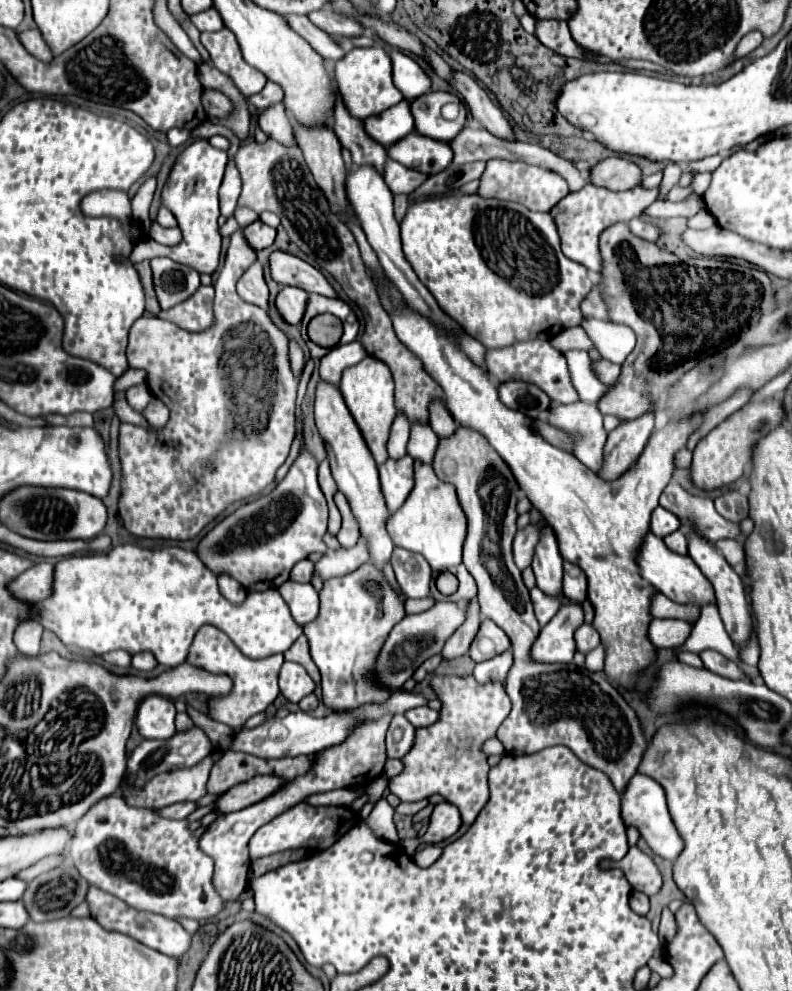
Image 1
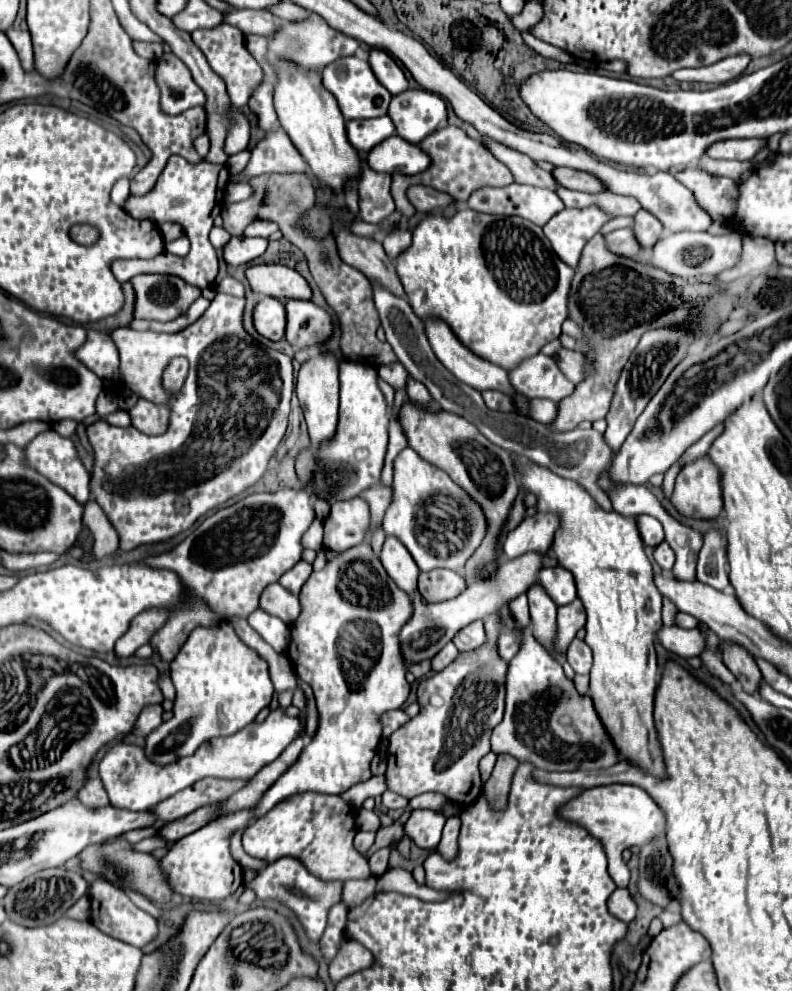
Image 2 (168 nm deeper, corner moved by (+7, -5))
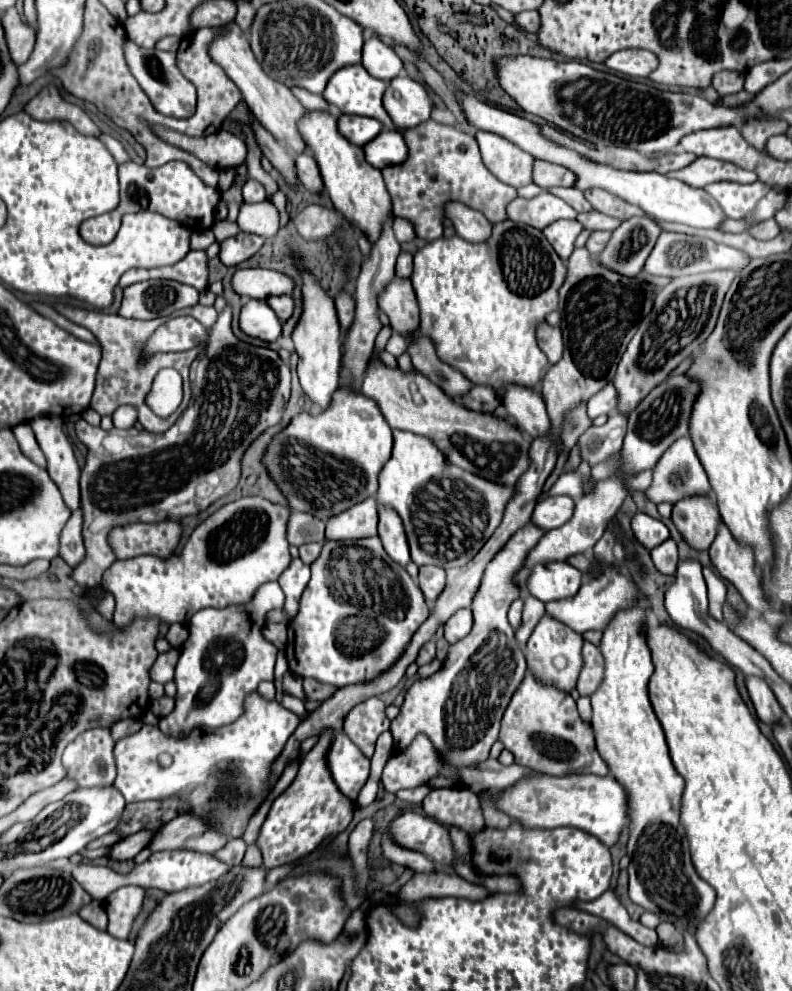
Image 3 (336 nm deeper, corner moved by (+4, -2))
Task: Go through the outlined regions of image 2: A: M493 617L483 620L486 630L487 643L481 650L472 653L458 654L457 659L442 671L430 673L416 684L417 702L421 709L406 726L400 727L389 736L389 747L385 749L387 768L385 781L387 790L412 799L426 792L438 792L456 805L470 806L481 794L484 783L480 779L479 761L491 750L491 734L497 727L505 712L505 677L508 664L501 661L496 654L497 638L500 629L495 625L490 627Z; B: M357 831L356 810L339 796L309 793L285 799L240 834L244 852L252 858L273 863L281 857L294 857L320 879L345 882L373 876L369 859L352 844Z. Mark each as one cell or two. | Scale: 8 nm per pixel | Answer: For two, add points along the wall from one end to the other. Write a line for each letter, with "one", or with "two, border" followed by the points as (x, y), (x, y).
A: one
B: one

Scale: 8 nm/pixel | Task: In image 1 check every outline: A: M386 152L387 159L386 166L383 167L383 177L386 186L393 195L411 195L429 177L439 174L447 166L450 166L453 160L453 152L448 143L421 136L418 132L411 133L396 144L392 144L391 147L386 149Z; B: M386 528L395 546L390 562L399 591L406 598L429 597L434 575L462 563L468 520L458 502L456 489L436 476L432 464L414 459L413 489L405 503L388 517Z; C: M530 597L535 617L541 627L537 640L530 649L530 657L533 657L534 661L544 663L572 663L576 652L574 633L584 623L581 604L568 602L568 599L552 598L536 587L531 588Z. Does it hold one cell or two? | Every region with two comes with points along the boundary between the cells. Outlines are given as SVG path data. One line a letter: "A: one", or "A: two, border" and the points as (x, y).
A: two, border (387, 158), (394, 158), (403, 165), (420, 170), (430, 176)
B: two, border (395, 547), (398, 546), (418, 553), (428, 564), (433, 575)
C: two, border (563, 599), (560, 607), (541, 627)

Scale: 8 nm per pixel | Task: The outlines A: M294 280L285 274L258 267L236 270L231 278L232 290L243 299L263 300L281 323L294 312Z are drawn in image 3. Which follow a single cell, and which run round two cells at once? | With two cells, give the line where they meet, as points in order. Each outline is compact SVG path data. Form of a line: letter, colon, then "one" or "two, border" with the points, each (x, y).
A: two, border (291, 295), (269, 295), (263, 300)

